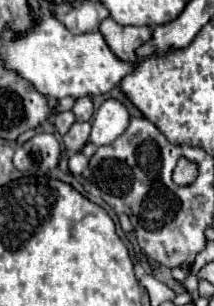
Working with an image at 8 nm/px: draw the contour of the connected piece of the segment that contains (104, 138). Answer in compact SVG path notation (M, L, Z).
M108 98L102 102L98 112L94 114L92 122L92 134L90 140L96 146L112 144L130 124L130 114L126 106L114 98Z

